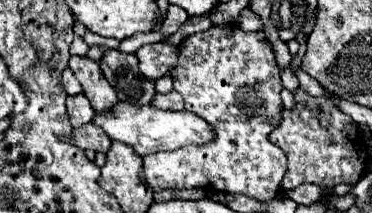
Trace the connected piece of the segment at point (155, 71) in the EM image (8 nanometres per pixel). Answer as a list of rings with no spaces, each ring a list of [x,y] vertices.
[[[158,42],[158,44],[142,46],[136,52],[136,56],[140,60],[140,72],[146,76],[146,80],[156,82],[158,78],[170,74],[172,66],[176,66],[178,48]]]

